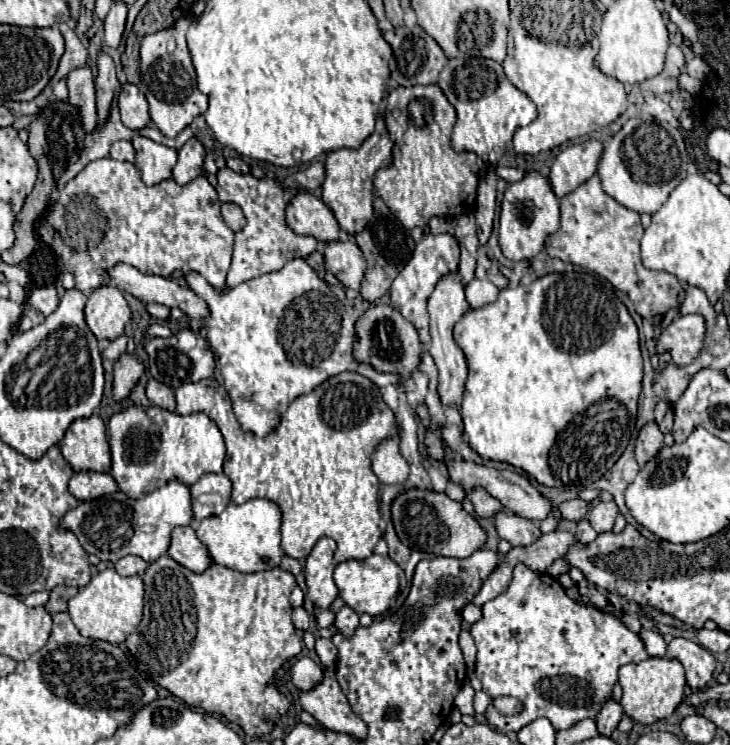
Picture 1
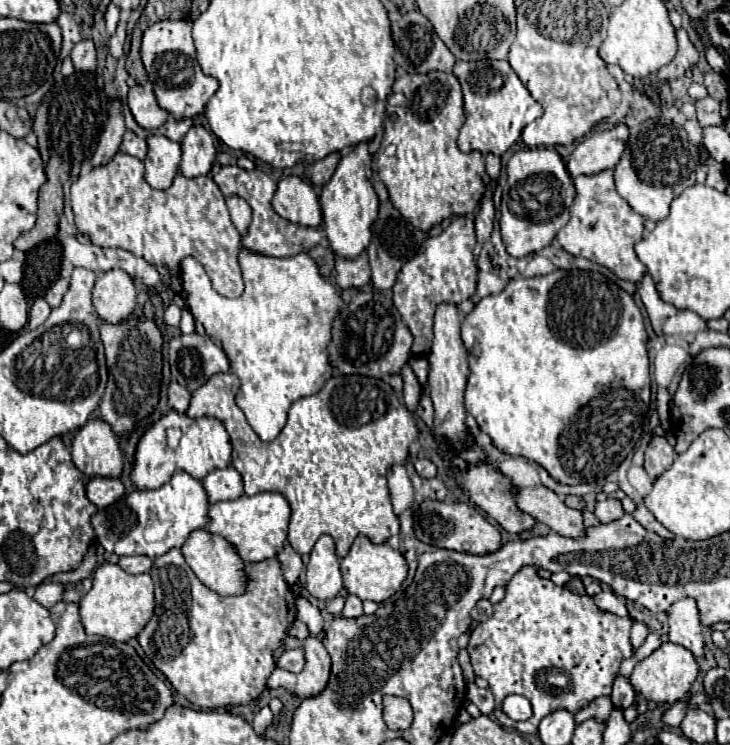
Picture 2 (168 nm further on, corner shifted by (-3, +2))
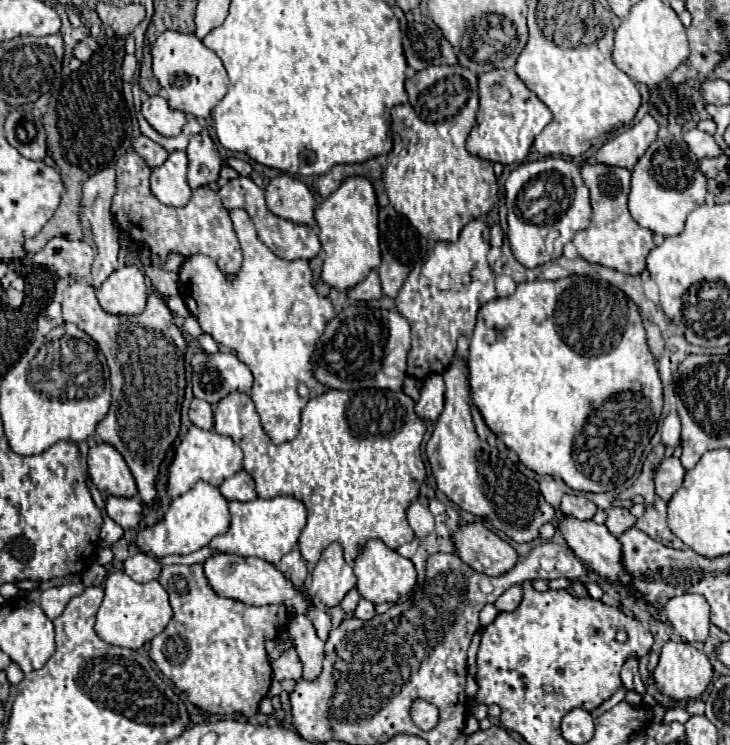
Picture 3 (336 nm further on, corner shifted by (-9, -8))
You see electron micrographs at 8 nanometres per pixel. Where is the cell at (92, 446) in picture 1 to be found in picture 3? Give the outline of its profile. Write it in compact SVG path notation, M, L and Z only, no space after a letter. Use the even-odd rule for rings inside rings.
M100 442L88 450L88 474L102 494L136 496L136 482L122 454L112 444Z

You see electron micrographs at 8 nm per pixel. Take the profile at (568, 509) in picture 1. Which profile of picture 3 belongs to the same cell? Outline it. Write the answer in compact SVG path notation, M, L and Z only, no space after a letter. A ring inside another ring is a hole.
M564 496L560 510L566 516L574 516L578 520L590 520L596 512L596 506L590 500L586 500L584 496Z

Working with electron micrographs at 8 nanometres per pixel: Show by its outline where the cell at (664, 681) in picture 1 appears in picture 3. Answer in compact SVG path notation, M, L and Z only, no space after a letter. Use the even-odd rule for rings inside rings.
M666 642L660 652L660 662L652 672L654 684L660 694L668 696L670 700L696 700L706 690L712 680L712 664L708 662L706 654L692 644L686 642Z

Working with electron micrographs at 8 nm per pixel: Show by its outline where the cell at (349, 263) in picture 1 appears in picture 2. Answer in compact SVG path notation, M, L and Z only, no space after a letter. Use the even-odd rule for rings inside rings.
M366 252L358 260L336 260L336 284L340 288L360 288L370 282L370 266Z

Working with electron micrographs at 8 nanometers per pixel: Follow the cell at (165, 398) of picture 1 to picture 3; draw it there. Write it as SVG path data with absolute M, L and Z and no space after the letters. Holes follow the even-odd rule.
M194 398L188 408L188 418L194 426L204 428L204 430L212 430L212 406L208 402Z

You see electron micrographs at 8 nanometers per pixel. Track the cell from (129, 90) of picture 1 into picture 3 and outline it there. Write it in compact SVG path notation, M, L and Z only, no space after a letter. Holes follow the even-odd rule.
M152 96L142 102L142 116L148 124L162 136L178 136L186 124L184 112L170 110L168 102L162 96Z

